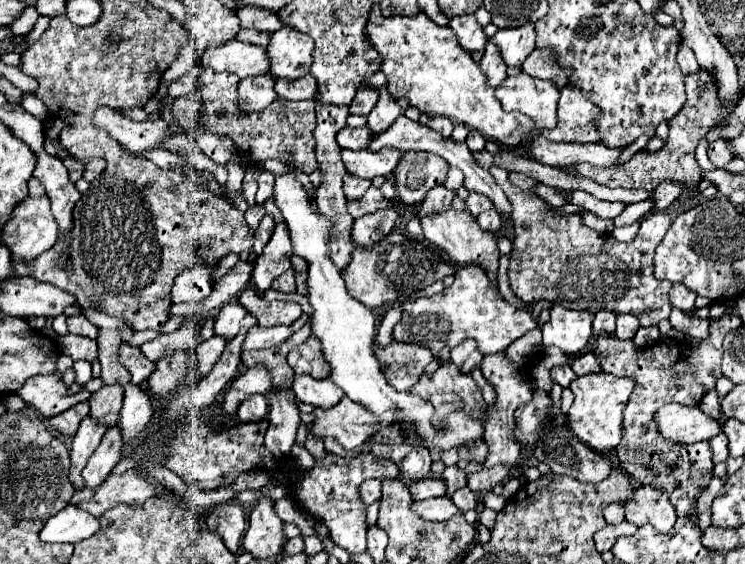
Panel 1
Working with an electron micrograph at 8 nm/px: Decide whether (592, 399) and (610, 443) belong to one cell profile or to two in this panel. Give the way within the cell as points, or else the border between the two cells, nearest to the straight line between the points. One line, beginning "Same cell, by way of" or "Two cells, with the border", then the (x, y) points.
Same cell, by way of (590, 421)

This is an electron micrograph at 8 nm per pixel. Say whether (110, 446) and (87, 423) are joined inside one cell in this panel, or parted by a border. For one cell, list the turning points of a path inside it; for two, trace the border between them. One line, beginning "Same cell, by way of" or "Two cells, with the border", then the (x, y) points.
Two cells, with the border (86, 487), (82, 476), (83, 469), (87, 466), (87, 461), (99, 448), (107, 428)

